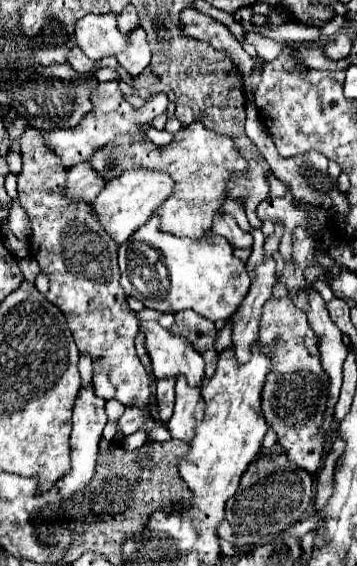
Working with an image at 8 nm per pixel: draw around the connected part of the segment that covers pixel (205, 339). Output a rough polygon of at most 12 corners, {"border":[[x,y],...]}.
{"border":[[179,311],[171,333],[181,333],[199,349],[211,377],[219,353],[215,323],[195,311]]}

